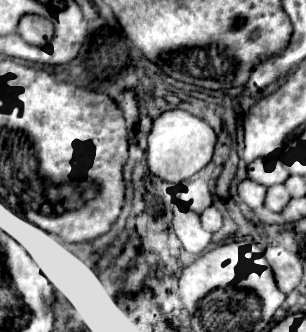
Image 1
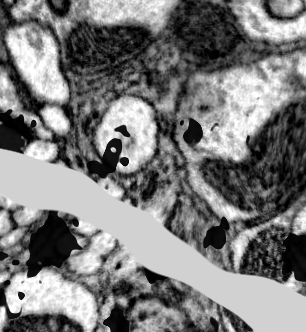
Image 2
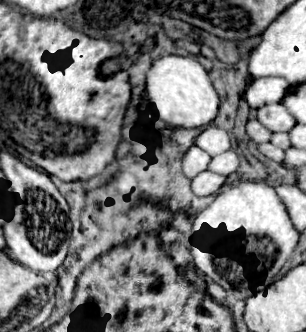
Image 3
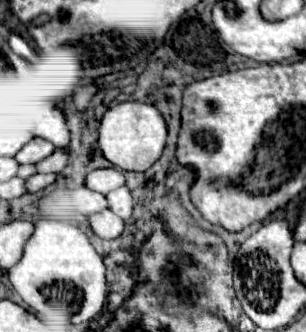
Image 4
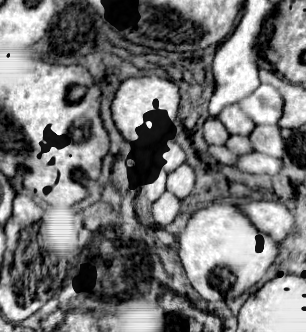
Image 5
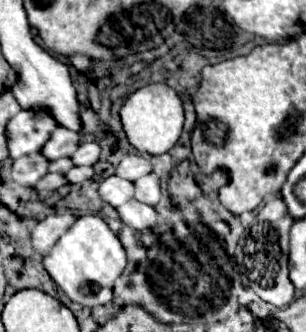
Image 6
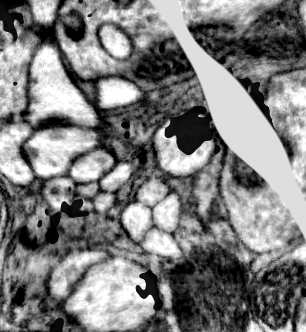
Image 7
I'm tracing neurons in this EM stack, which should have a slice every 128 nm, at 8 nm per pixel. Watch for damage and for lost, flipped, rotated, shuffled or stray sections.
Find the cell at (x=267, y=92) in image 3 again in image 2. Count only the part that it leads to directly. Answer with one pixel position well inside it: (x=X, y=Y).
(x=56, y=119)

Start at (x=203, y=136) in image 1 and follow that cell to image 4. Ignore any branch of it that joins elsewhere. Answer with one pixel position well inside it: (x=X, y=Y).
(x=131, y=139)

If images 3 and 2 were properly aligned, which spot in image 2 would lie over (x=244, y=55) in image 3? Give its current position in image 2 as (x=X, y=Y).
(x=79, y=82)

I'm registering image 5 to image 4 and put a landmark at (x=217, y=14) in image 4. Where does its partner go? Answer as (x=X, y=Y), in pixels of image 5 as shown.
(x=54, y=2)

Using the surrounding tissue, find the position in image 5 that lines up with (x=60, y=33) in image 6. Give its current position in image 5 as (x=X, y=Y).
(x=215, y=15)

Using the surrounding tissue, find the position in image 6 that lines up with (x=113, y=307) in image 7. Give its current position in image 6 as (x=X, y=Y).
(x=95, y=270)

